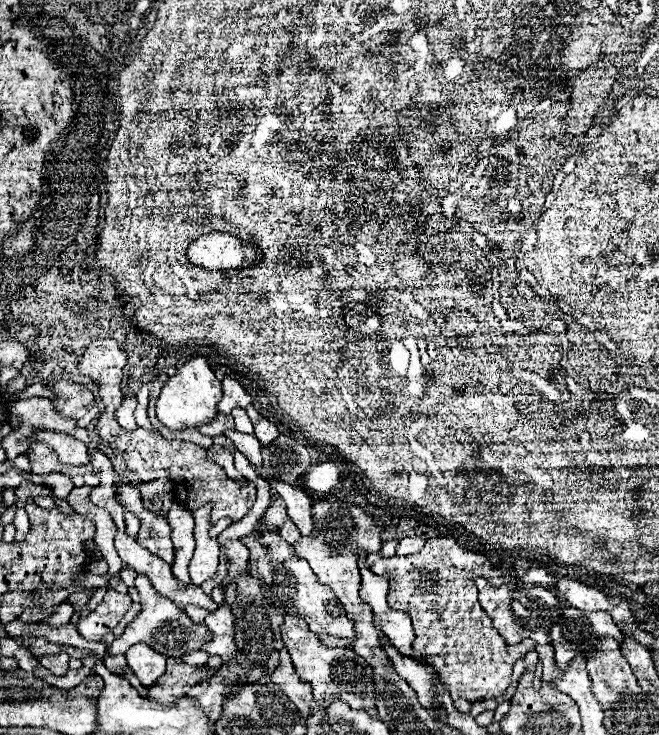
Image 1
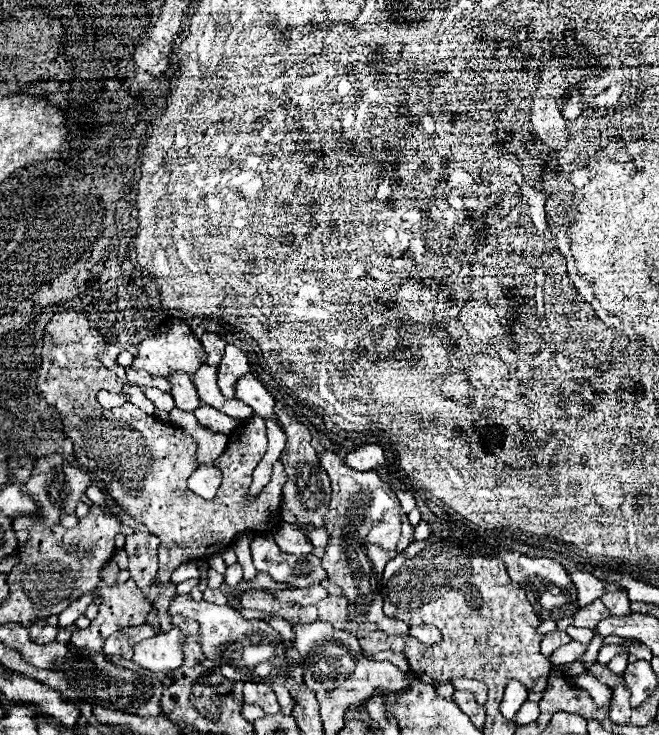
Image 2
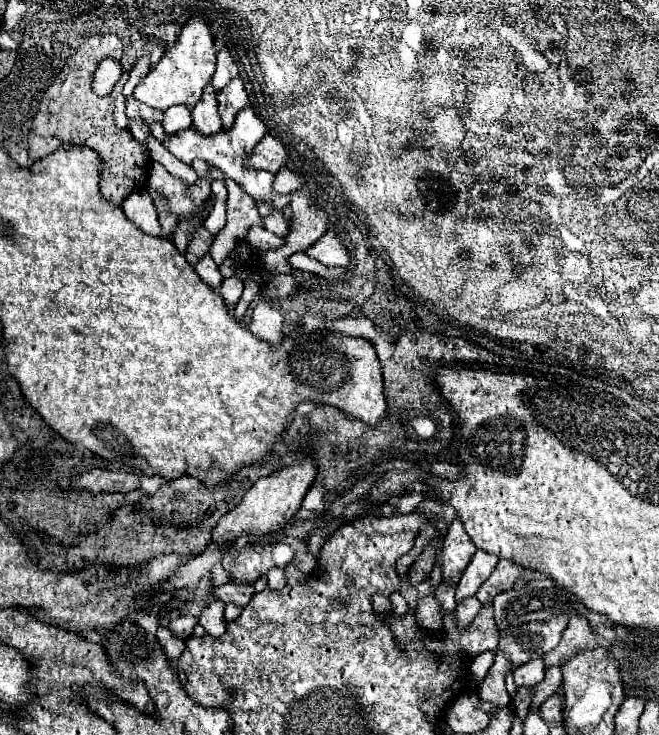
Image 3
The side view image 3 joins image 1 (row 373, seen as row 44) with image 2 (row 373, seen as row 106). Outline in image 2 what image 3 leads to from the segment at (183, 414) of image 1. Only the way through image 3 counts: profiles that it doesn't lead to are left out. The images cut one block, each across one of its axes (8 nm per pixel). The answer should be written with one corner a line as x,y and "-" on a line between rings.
176,322
170,326
170,330
162,336
152,336
142,340
136,348
134,348
134,362
132,368
136,370
146,370
152,376
162,376
168,378
170,372
174,370
184,370
186,374
194,374
198,370
200,364
206,362
206,352
202,348
202,342
198,338
192,336
190,326
186,326
184,322

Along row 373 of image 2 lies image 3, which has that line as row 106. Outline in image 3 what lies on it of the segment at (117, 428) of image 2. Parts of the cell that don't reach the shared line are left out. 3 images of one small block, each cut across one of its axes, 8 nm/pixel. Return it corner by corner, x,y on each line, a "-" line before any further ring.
86,32
86,36
78,36
78,46
74,46
74,52
70,52
70,60
66,60
66,68
62,68
62,72
58,72
58,80
54,80
54,84
50,84
50,88
46,88
46,96
42,96
42,100
38,100
38,116
34,116
34,126
30,128
30,136
26,136
26,148
28,148
28,154
32,160
44,158
46,154
54,152
56,146
62,146
62,144
92,148
98,154
98,158
102,160
102,168
100,168
102,196
112,204
122,204
122,200
134,188
140,188
146,184
146,174
149,173
151,160
149,160
146,150
134,140
128,129
118,129
114,126
112,117
114,101
112,98
97,96
90,86
92,74
104,58
114,58
116,62
122,64
122,40
118,44
116,38
118,36
110,36
110,32
106,32
106,36
98,36
98,32

